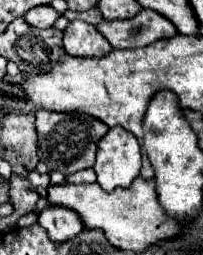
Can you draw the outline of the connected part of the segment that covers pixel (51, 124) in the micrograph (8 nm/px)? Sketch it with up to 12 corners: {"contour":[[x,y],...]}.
{"contour":[[39,108],[39,158],[65,176],[95,164],[109,126]]}

